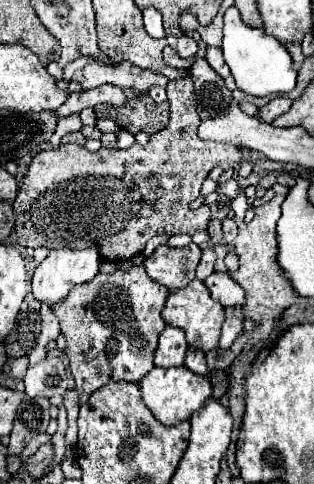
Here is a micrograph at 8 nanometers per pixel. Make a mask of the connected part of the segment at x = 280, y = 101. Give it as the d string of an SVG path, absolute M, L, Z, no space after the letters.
M276 97L276 99L272 99L268 105L264 105L260 109L260 117L262 117L262 121L272 123L278 115L286 113L290 107L292 107L292 99L288 99L288 97Z

